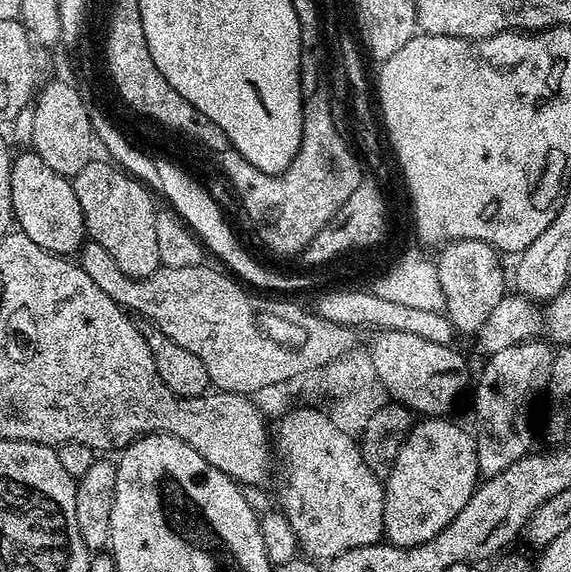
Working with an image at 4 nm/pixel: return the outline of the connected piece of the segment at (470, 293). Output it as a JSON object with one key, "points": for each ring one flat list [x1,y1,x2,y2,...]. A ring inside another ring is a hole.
{"points":[[469,238,453,240,440,252,436,267,440,287,444,293,447,316,459,333,461,330,464,334,479,335,482,324,486,322,490,312,494,312,494,308,498,308,498,304,506,296,504,270,500,267,501,255,489,242]]}

